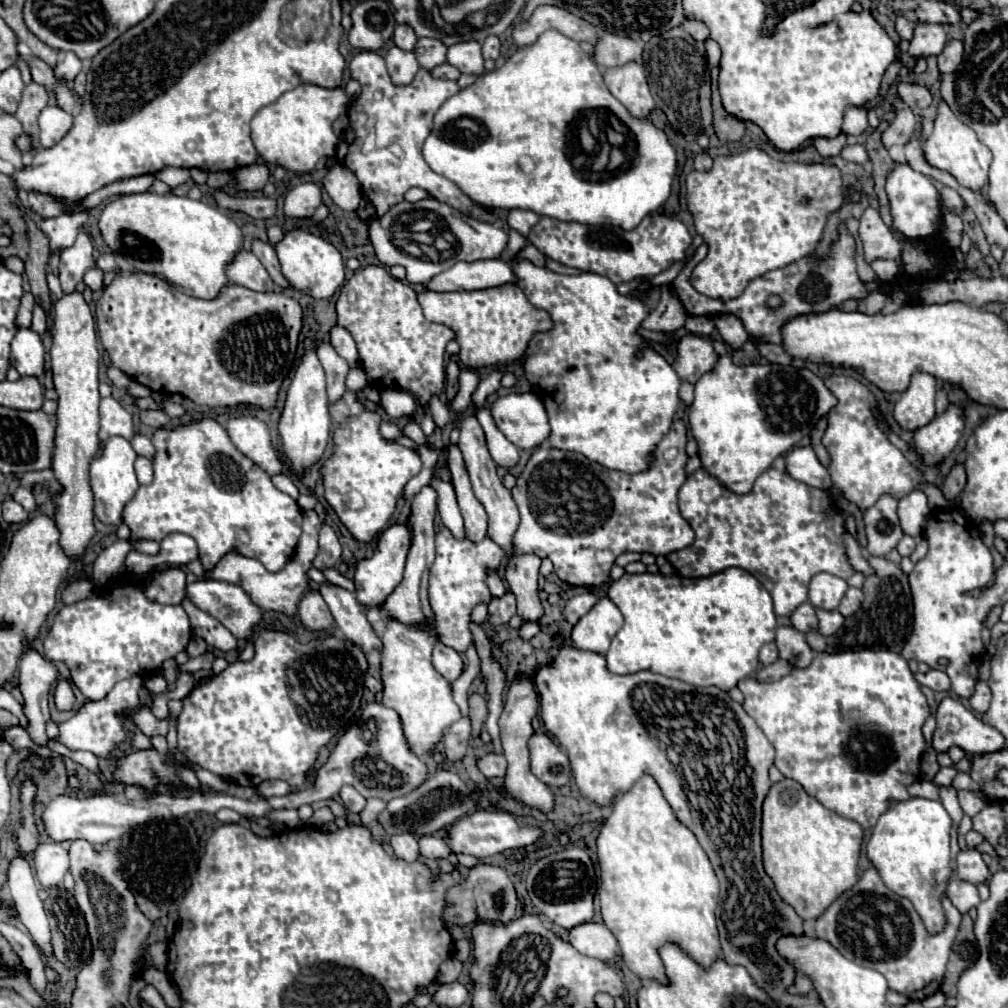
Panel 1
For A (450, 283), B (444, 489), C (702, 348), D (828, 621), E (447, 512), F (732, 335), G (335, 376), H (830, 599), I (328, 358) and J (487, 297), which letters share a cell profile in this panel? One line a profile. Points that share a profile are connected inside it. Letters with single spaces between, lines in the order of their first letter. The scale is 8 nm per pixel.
A
B E
C
D
F
G I
H
J

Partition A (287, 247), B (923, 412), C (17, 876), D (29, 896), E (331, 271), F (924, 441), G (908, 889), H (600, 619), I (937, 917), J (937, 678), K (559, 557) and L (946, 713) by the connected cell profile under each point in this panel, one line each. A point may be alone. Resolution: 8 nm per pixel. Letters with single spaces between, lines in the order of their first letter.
A E
B
C D
F
G I
H
J
K
L

